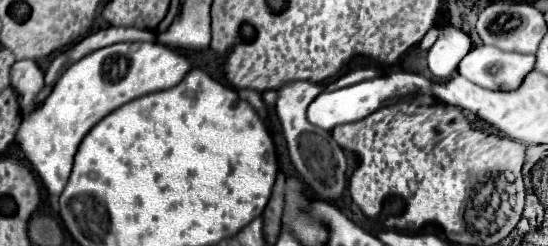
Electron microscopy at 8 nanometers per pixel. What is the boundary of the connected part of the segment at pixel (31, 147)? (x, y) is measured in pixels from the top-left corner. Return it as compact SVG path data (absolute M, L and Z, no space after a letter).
M118 42L100 48L74 62L62 74L44 104L22 120L16 144L48 192L58 196L68 182L74 154L94 124L134 98L176 86L188 70L190 62L186 56L158 42Z

